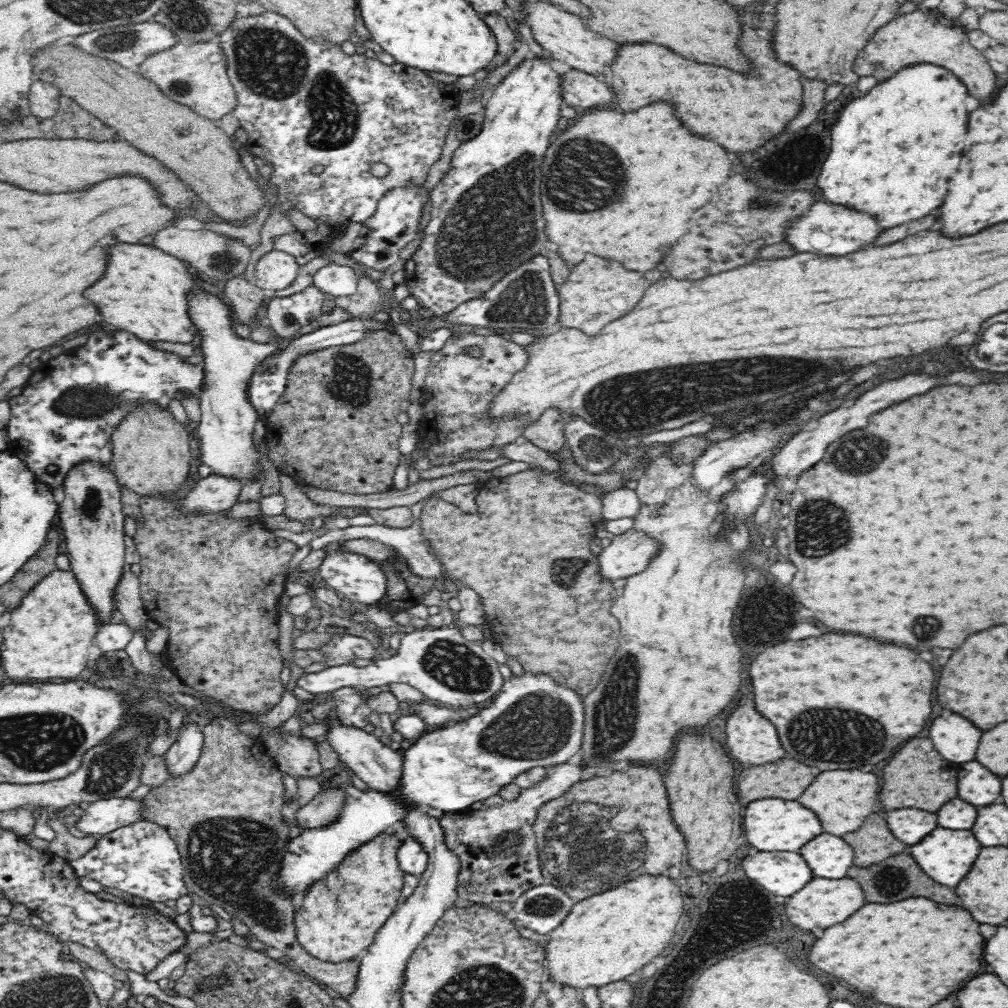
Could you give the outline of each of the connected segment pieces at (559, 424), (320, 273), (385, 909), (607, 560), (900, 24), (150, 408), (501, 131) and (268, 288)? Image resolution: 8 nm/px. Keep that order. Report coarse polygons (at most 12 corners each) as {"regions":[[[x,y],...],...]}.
{"regions":[[[546,410],[524,429],[523,439],[550,454],[565,448],[558,410]],[[328,262],[313,284],[328,297],[357,291],[360,275],[349,265]],[[395,829],[350,850],[295,912],[298,943],[360,958],[394,914]],[[629,529],[598,554],[613,582],[646,570],[660,545]],[[938,10],[898,13],[853,71],[878,80],[908,64],[952,70],[980,100],[996,73]],[[137,405],[110,466],[140,496],[171,497],[193,471],[191,429]],[[552,58],[523,62],[429,192],[408,295],[445,319],[542,255]],[[273,248],[256,262],[254,283],[263,294],[294,282],[295,256]]]}

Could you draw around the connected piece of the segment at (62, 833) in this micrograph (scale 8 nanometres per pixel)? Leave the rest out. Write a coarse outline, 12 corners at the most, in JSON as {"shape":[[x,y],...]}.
{"shape":[[61,815],[48,819],[55,837],[49,853],[69,861],[84,856],[91,836],[78,835]]}

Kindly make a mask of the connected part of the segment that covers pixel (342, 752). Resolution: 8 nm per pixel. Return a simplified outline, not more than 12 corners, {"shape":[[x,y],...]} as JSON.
{"shape":[[334,719],[324,738],[372,790],[401,789],[403,755]]}

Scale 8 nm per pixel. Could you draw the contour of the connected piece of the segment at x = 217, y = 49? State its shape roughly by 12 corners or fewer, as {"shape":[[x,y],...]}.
{"shape":[[216,38],[181,40],[137,68],[172,100],[220,120],[237,105]]}

